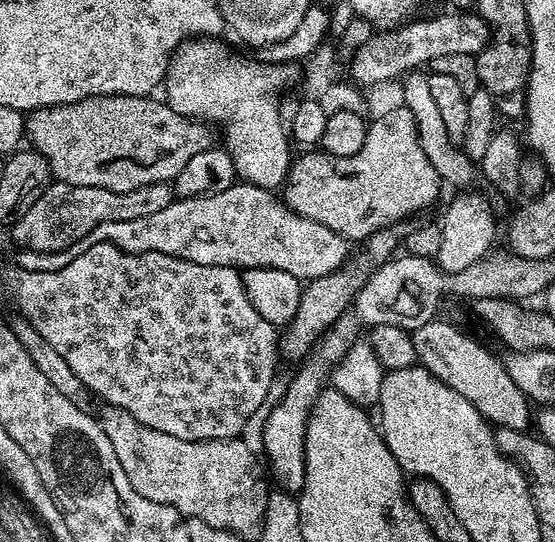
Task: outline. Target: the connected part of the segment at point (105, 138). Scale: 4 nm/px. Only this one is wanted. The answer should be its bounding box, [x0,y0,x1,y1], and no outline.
[24,95,214,193]

